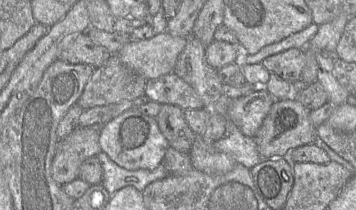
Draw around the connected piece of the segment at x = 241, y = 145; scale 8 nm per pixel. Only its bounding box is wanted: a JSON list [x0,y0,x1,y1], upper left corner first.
[212,120,268,169]

